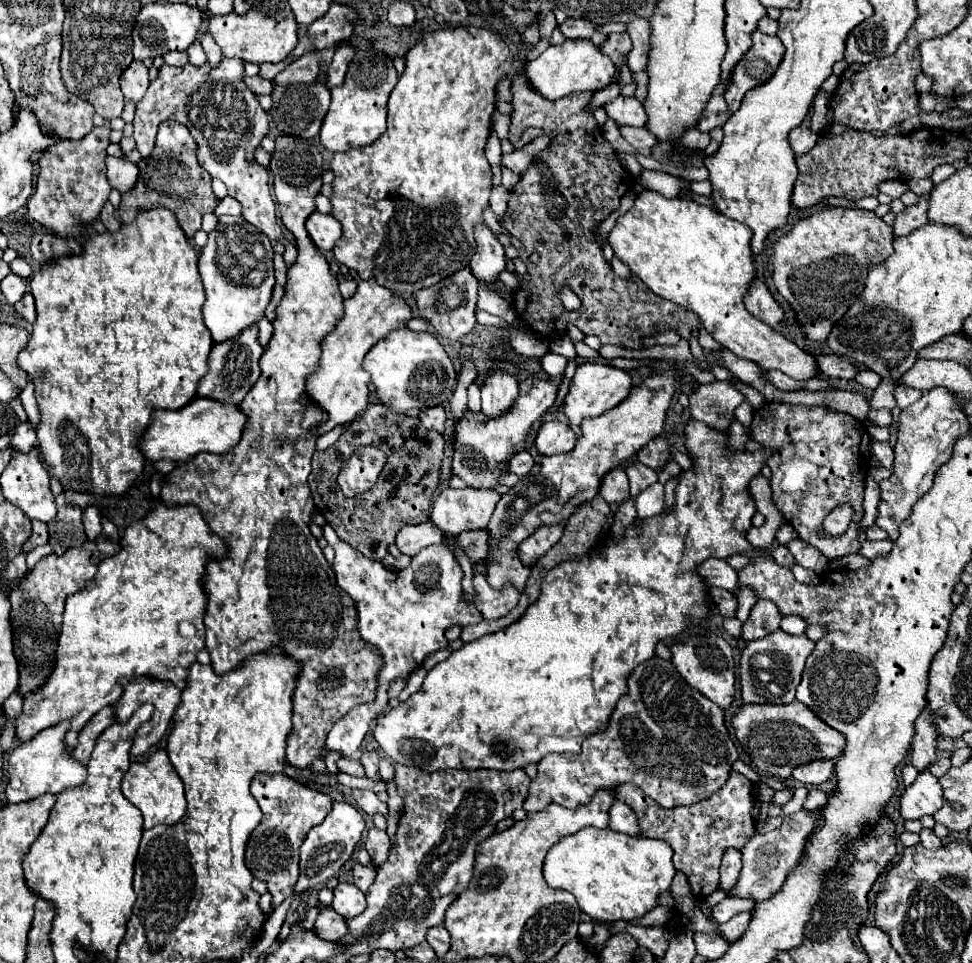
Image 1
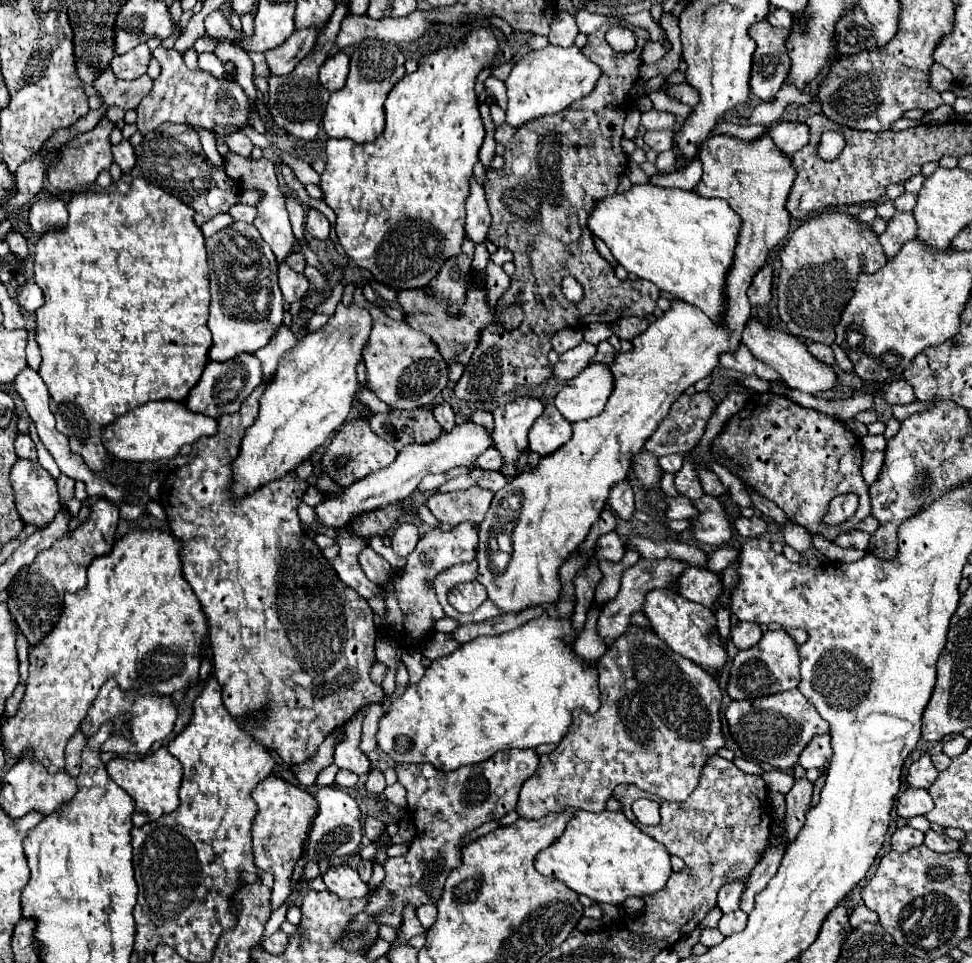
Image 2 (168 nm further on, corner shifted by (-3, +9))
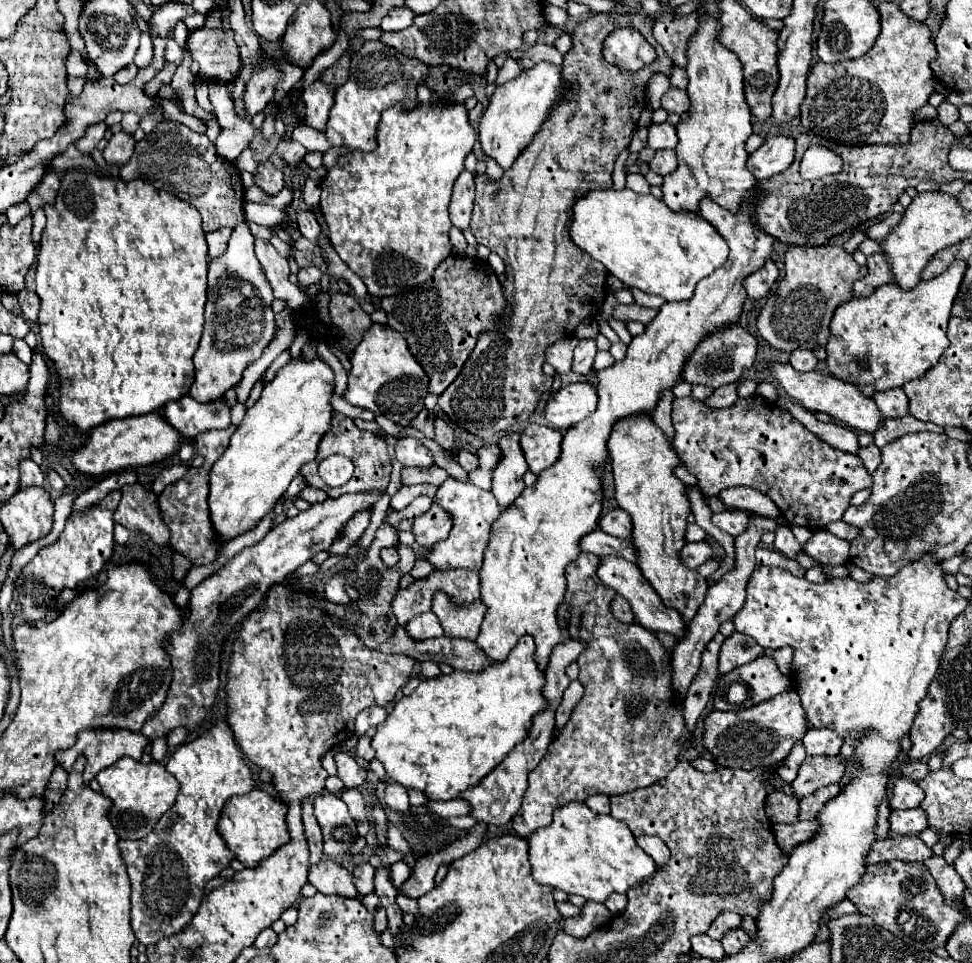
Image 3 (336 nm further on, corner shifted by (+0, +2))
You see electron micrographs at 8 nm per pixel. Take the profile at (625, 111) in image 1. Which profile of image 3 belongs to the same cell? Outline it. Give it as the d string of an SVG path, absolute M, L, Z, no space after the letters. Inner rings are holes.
M661 123L661 125L651 125L649 127L649 147L651 149L675 149L679 139L675 133L675 127L669 123Z

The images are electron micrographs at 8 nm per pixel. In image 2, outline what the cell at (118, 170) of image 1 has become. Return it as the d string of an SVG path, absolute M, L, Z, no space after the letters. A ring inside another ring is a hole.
M122 140L120 144L112 146L112 154L114 154L114 162L120 166L122 174L130 172L136 164L136 156L134 156L134 148L128 140Z

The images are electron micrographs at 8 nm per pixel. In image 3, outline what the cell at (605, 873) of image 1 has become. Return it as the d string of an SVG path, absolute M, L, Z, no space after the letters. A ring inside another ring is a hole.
M571 801L555 809L551 825L533 831L527 843L535 881L597 903L603 903L611 893L627 893L629 887L639 885L657 871L655 861L635 843L623 821L599 815L585 803Z

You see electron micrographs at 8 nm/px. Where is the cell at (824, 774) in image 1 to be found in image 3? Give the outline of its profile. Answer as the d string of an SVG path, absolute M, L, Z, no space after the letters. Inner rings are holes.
M811 727L803 737L803 745L807 749L807 755L837 755L843 741L829 727L823 729Z

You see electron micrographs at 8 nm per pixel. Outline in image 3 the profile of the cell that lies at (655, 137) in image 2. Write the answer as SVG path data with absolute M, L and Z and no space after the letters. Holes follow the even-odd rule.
M661 149L661 151L655 153L655 157L653 157L653 161L649 165L651 165L651 171L655 171L655 173L659 173L659 175L665 177L665 175L669 175L669 173L675 171L675 167L677 167L677 155L675 155L675 151Z

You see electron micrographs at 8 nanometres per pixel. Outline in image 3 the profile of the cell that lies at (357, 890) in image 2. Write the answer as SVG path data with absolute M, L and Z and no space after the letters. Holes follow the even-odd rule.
M321 859L317 865L309 867L309 883L325 895L341 895L341 897L357 897L357 889L353 885L353 875L335 863L333 859Z

